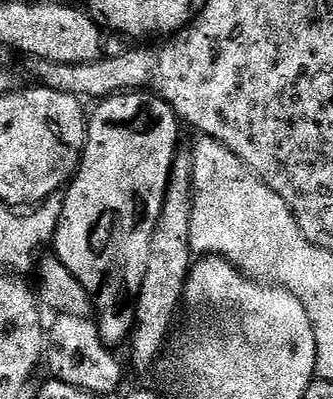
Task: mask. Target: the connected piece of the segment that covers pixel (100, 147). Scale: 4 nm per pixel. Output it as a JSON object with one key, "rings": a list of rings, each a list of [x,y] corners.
{"rings":[[[147,89],[111,95],[96,107],[99,108],[89,115],[87,144],[79,171],[63,195],[63,212],[59,228],[55,230],[53,251],[65,269],[69,269],[69,273],[73,273],[73,277],[77,277],[77,281],[81,281],[90,293],[93,315],[103,342],[108,345],[126,344],[135,329],[135,310],[141,281],[145,281],[145,269],[149,265],[153,229],[157,225],[157,217],[161,217],[175,154],[181,150],[181,120],[170,103]]]}

